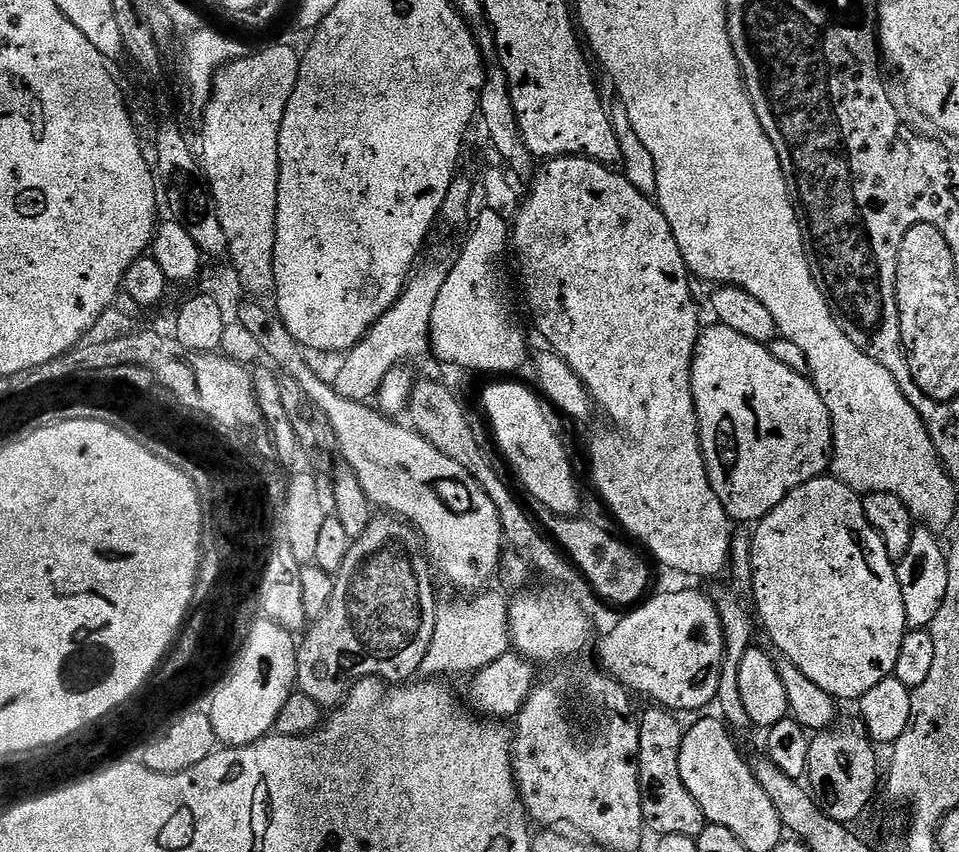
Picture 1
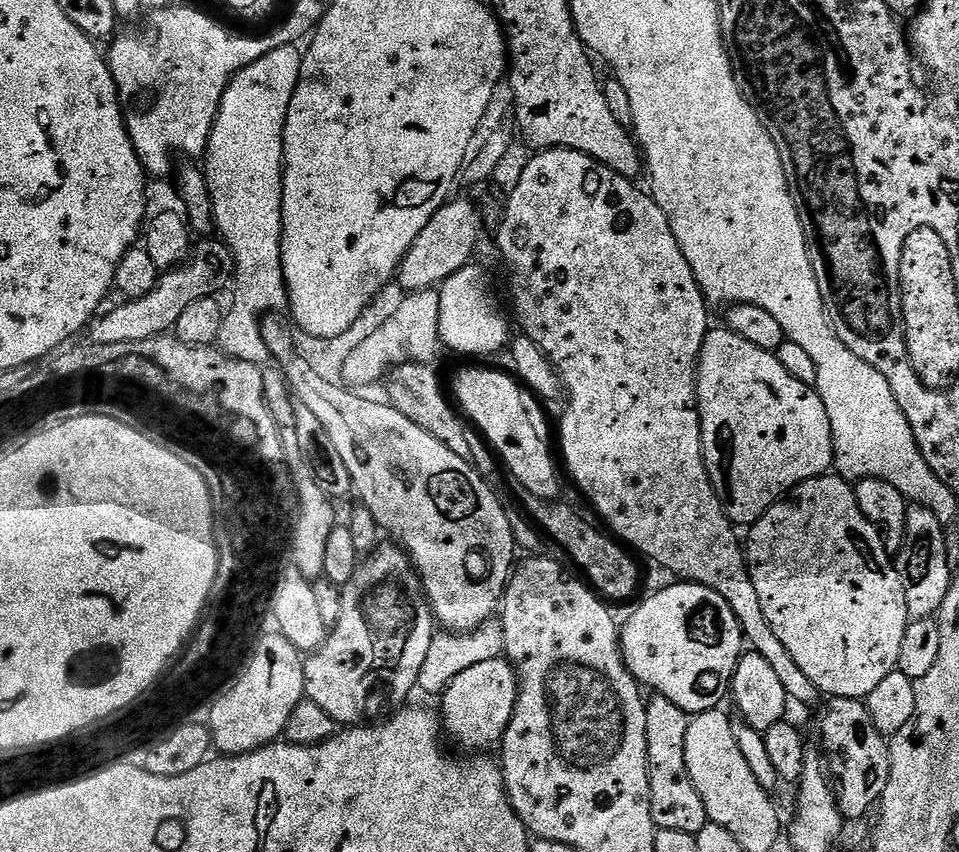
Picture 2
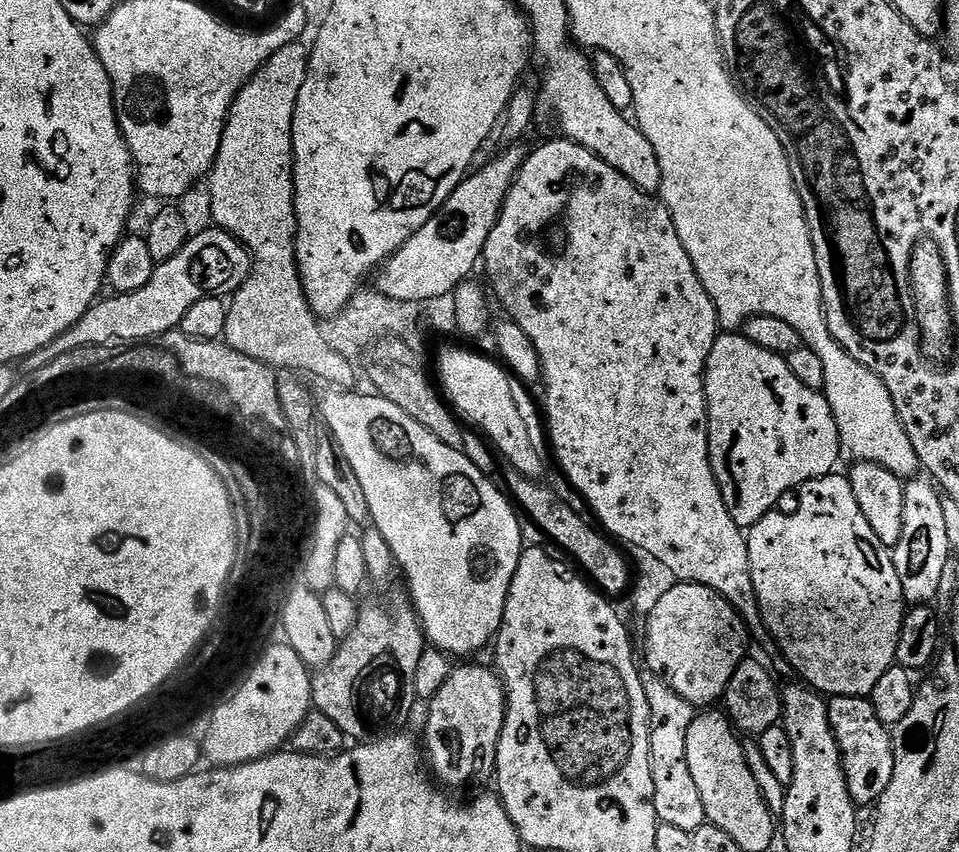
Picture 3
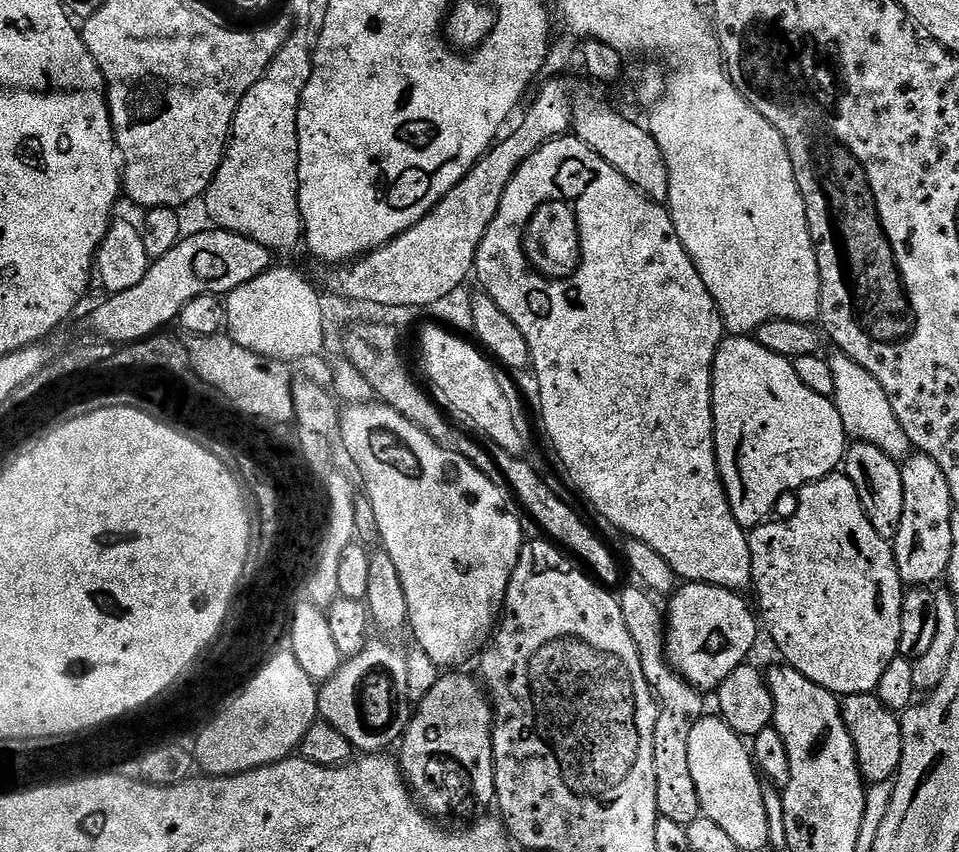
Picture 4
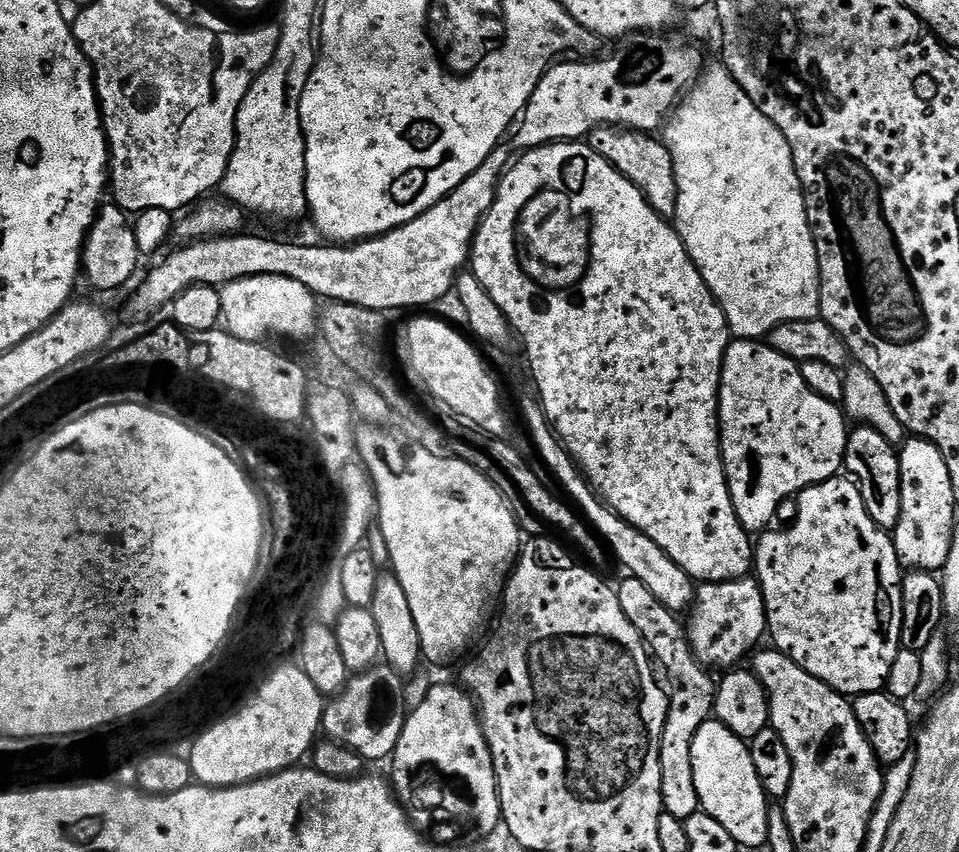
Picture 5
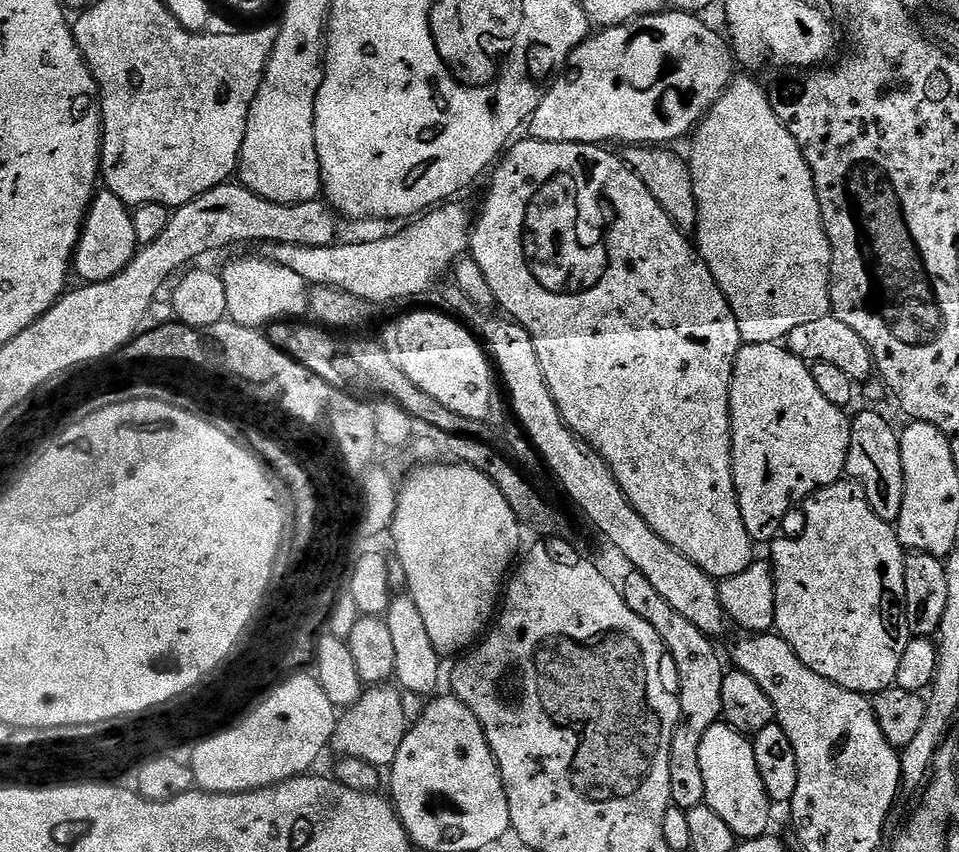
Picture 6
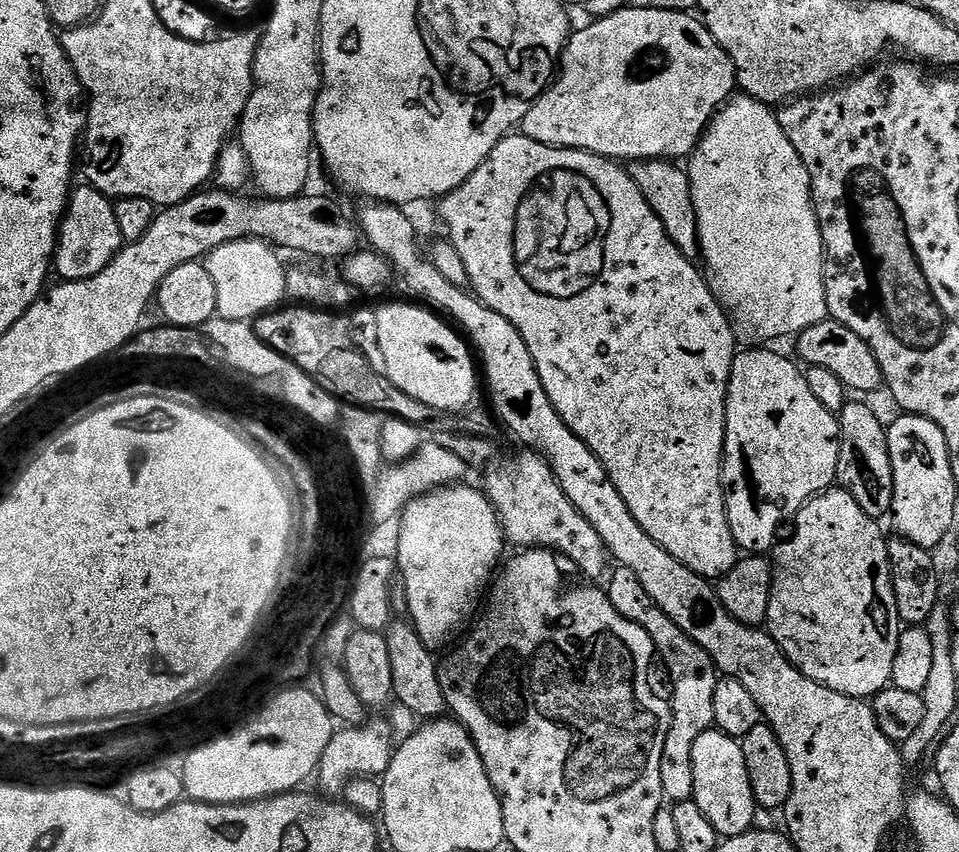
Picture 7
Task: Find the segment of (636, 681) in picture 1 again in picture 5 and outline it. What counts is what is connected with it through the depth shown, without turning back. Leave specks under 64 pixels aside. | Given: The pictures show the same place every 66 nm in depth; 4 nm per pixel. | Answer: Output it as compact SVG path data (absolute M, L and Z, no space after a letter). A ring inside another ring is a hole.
M752 578L727 580L725 583L728 588L707 588L701 583L695 589L695 601L690 608L692 617L686 620L686 635L693 655L700 664L712 670L728 670L739 665L736 663L748 651L751 653L768 631L768 615L759 583ZM735 582L738 588L732 588Z

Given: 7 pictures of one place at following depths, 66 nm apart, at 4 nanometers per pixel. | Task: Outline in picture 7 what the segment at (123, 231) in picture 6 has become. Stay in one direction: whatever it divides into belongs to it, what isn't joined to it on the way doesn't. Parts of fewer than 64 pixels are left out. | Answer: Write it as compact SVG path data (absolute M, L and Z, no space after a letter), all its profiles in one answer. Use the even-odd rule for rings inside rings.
M83 187L73 194L72 209L69 210L65 220L63 217L63 223L58 228L60 245L56 248L54 272L57 272L60 275L59 279L64 282L85 280L98 274L126 244L121 231L118 230L118 218L113 201L94 187Z

